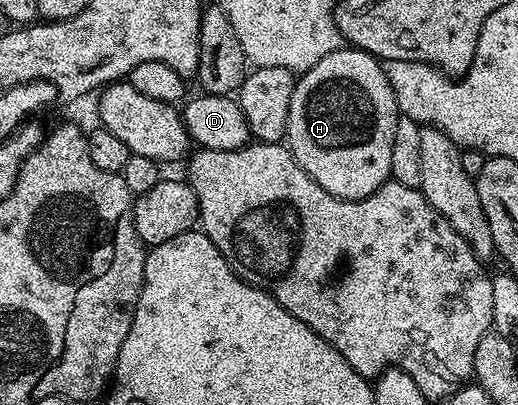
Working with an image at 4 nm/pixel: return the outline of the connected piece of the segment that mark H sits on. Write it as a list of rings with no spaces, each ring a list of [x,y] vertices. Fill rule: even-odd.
[[[343,49],[328,53],[324,61],[316,61],[295,82],[292,105],[288,113],[286,139],[294,160],[328,193],[341,199],[363,199],[390,179],[392,169],[392,133],[400,118],[398,102],[382,63],[366,51]]]

